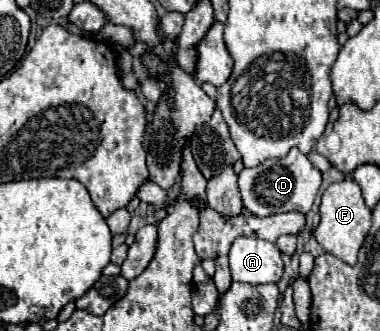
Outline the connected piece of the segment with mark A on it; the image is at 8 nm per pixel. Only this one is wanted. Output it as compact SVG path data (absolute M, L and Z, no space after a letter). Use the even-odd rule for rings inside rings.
M238 237L230 247L232 279L248 285L278 283L282 279L282 253L264 239Z

